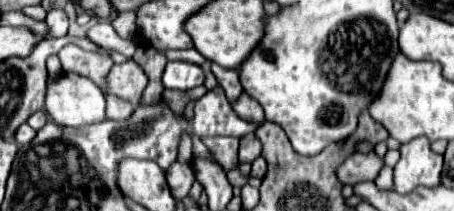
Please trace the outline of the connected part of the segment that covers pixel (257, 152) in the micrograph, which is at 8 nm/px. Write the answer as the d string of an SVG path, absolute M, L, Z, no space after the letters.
M255 134L243 136L239 146L239 162L253 162L259 156L261 156L261 142L257 140L257 136Z

